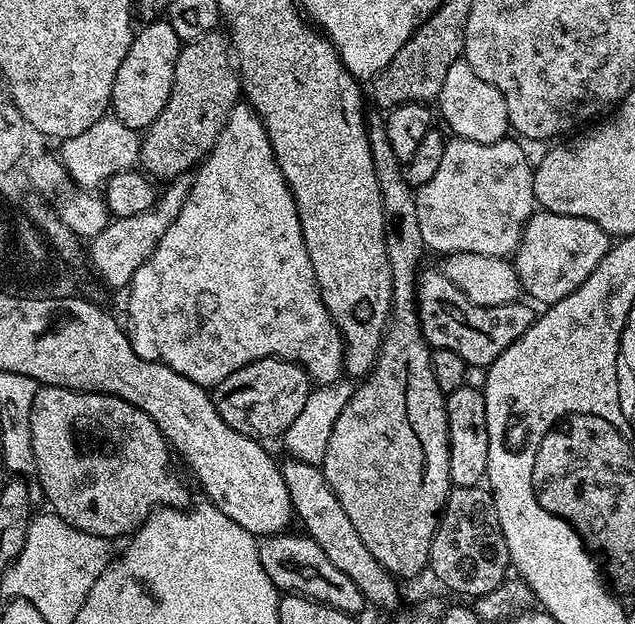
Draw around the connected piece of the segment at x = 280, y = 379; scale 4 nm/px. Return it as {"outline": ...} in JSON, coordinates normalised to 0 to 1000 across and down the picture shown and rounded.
{"outline":[[[405,575],[384,585],[384,591],[372,591],[372,598],[359,598],[359,604],[334,623],[334,638],[340,662],[346,662],[353,681],[372,688],[372,694],[384,694],[392,704],[420,707],[436,697],[438,702],[449,699],[460,675],[472,668],[472,655],[479,655],[479,643],[485,643],[490,625],[491,609],[471,582],[457,582],[452,575]]]}

